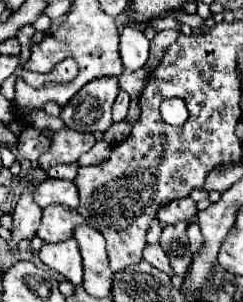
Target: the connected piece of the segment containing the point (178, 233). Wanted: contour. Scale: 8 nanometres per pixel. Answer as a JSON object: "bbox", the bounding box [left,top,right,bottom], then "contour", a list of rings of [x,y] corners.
{"bbox":[160,221,192,277],"contour":[[[178,221],[174,225],[166,225],[162,229],[162,237],[160,237],[160,245],[170,259],[170,267],[174,271],[174,275],[178,275],[178,277],[182,277],[192,263],[192,251],[188,249],[188,239],[186,239],[186,225],[188,225],[188,221]]]}

